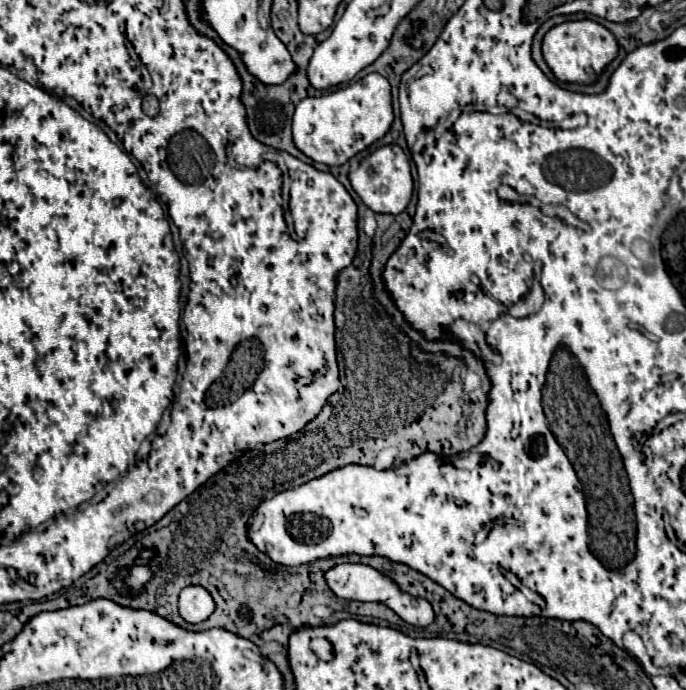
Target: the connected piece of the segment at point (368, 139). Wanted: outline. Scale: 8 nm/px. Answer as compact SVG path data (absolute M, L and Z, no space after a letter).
M367 74L345 88L303 98L293 114L293 142L311 160L327 166L341 166L375 140L383 138L391 124L391 86L381 74Z

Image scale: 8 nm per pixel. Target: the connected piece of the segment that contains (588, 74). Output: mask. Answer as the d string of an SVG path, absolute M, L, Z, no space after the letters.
M593 20L563 22L551 28L543 40L543 56L551 72L561 82L591 84L593 76L599 76L619 54L619 44L615 36L601 24Z

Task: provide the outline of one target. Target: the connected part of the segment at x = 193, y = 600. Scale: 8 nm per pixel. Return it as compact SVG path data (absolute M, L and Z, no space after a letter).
M187 586L181 590L179 612L191 624L199 624L215 612L215 600L209 596L209 590L205 590L203 586Z

